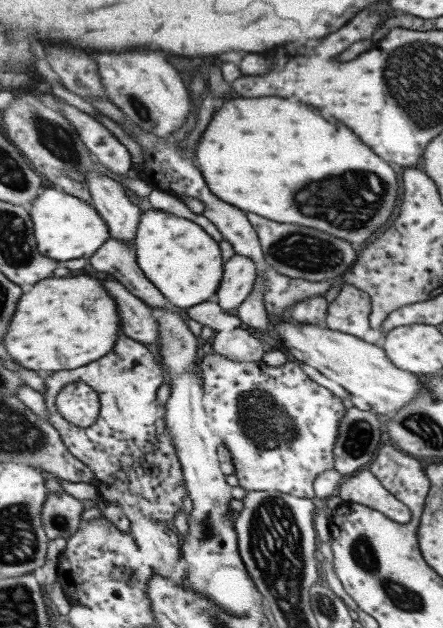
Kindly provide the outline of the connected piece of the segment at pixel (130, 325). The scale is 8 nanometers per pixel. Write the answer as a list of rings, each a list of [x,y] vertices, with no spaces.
[[[112,277],[104,279],[104,286],[110,289],[110,293],[114,293],[114,299],[118,301],[118,313],[121,313],[124,335],[146,345],[157,343],[159,325],[152,307],[136,295],[132,295],[121,281]]]

